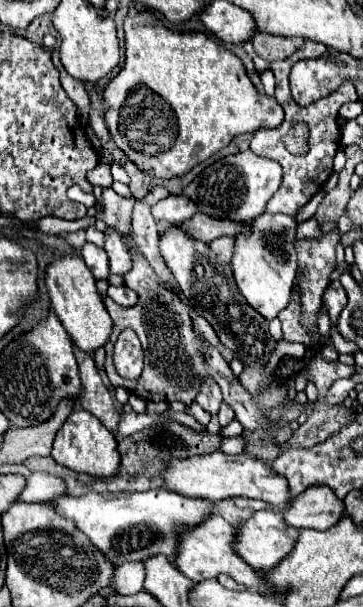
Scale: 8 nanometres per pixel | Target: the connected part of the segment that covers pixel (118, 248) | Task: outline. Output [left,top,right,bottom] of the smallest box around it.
[106,228,130,274]

